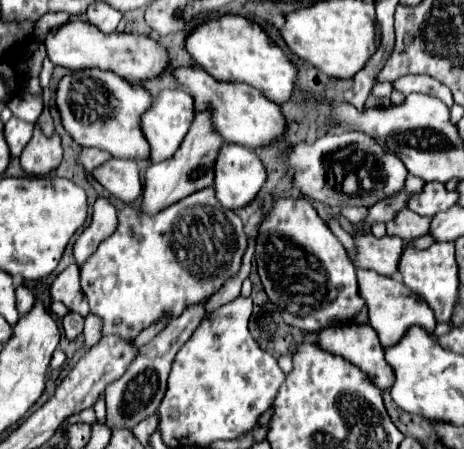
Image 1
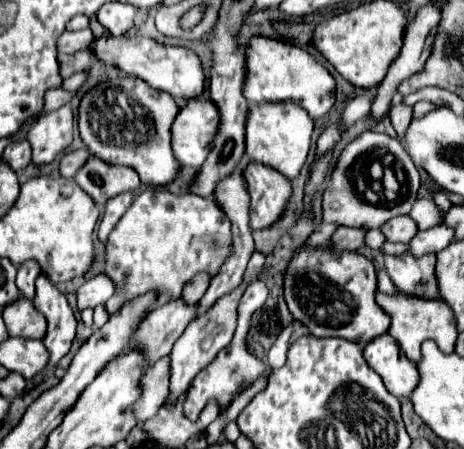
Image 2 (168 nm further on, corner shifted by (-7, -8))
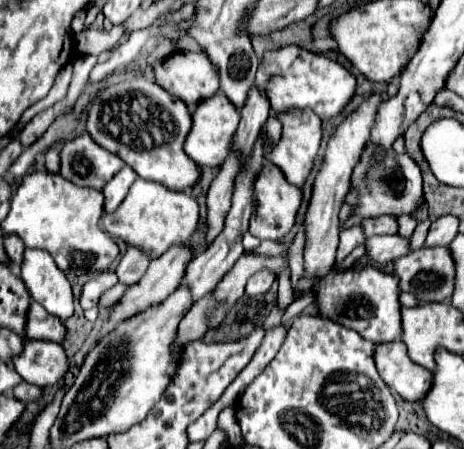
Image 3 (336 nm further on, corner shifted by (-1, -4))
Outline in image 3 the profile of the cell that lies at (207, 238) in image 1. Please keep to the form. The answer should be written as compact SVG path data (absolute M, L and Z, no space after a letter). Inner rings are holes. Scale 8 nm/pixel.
M137 178L129 196L113 214L103 216L103 226L111 236L123 238L127 246L139 248L149 258L159 258L173 244L187 244L199 224L199 206L187 192L169 190L157 182Z

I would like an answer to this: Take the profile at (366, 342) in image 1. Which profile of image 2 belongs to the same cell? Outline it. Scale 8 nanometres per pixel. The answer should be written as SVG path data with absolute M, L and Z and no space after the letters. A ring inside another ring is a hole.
M383 334L371 340L371 344L365 346L365 356L393 396L409 398L413 394L419 384L419 370L405 352L401 352L393 336Z

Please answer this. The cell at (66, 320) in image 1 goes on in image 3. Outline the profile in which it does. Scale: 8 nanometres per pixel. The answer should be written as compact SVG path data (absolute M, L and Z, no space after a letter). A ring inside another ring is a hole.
M115 284L105 296L101 296L101 308L109 308L109 306L113 306L123 294L125 294L125 290L127 290L127 286L123 286L123 284Z

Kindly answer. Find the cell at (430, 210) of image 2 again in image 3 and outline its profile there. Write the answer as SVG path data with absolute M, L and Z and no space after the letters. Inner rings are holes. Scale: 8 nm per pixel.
M405 214L405 216L399 216L399 234L401 236L411 236L415 226L417 226L417 220L413 218L413 214Z

